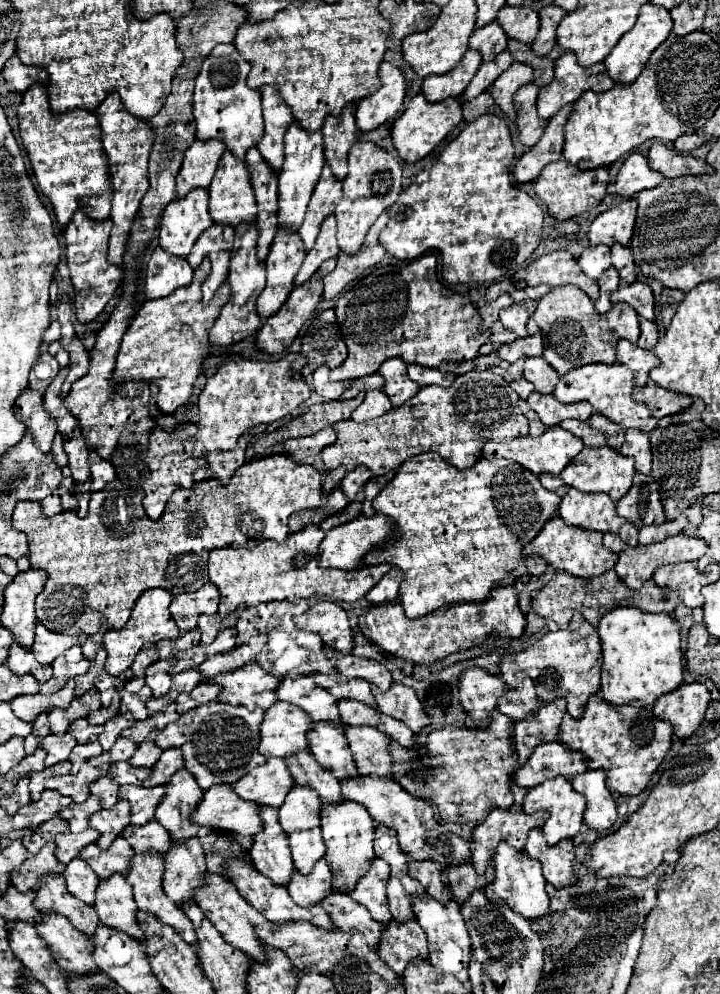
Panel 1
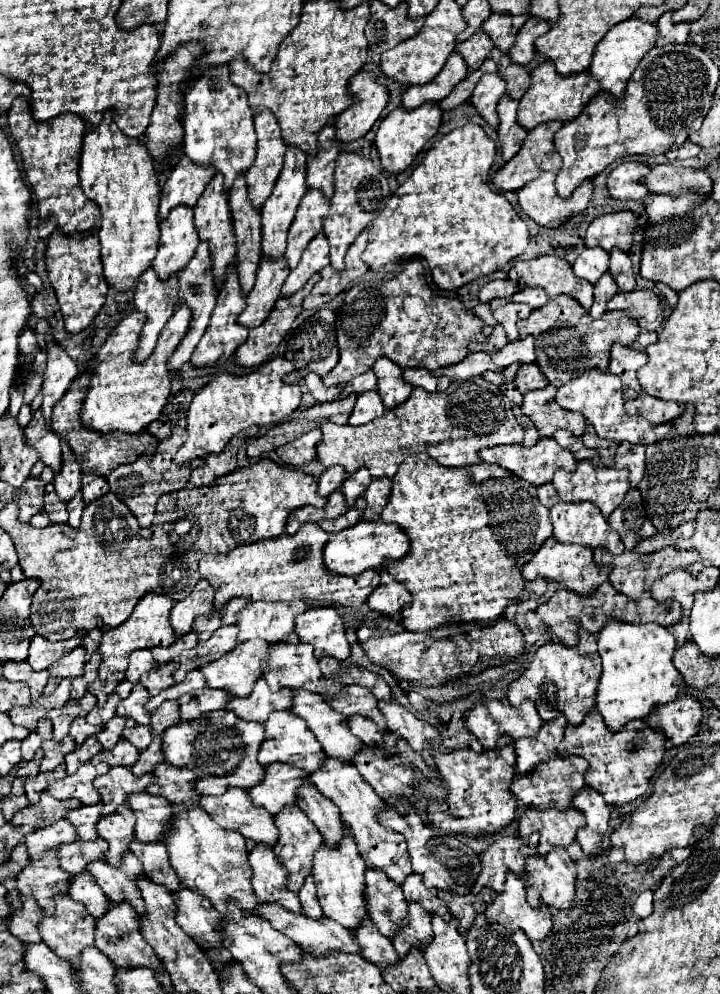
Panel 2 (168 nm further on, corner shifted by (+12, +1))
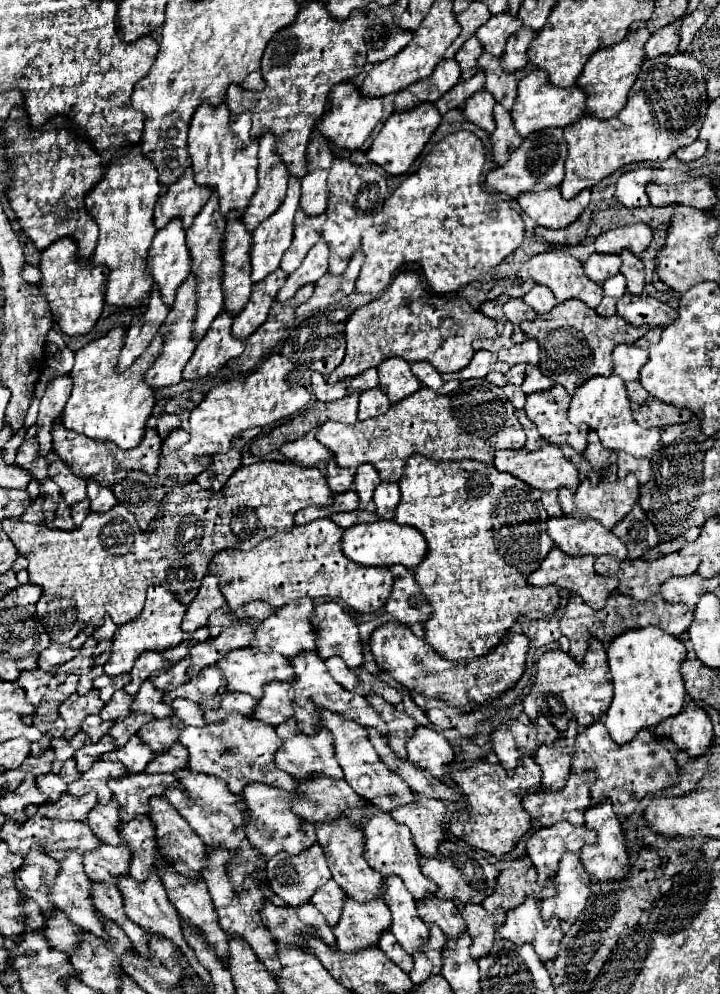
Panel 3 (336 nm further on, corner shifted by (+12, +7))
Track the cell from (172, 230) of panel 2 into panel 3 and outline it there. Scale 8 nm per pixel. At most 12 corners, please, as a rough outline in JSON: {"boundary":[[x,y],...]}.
{"boundary":[[181,221],[157,231],[147,273],[171,307],[191,273]]}

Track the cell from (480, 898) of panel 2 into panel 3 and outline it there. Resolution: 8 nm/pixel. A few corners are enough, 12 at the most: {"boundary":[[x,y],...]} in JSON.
{"boundary":[[457,903],[473,939],[471,955],[493,951],[495,917],[483,907]]}

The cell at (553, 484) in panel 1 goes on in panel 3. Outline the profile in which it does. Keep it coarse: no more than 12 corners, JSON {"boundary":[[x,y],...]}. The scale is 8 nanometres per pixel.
{"boundary":[[557,491],[543,493],[543,507],[551,517],[563,515]]}

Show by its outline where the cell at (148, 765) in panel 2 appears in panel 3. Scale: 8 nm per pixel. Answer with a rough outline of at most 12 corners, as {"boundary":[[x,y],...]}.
{"boundary":[[175,743],[157,755],[147,773],[175,773],[187,769],[187,751]]}

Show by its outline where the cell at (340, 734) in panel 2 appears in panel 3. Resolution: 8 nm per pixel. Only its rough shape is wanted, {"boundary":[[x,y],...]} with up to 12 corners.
{"boundary":[[329,711],[345,781],[383,811],[417,803],[385,767],[367,731]]}

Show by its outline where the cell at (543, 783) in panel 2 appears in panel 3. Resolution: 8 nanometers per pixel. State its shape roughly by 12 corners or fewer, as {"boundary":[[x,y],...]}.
{"boundary":[[571,773],[559,793],[523,797],[523,807],[543,827],[569,821],[579,827],[591,807],[597,775]]}

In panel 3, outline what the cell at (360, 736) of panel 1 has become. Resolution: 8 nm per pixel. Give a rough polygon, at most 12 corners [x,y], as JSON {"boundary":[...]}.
{"boundary":[[417,795],[391,811],[425,857],[445,841],[447,805]]}

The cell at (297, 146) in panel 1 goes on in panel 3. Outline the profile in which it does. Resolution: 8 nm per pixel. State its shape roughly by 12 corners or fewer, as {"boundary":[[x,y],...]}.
{"boundary":[[301,181],[253,233],[253,283],[279,269],[293,239]]}

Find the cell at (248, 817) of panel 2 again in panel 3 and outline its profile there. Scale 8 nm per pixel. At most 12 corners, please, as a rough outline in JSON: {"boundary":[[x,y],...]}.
{"boundary":[[261,783],[241,797],[247,837],[265,857],[317,843],[293,795]]}

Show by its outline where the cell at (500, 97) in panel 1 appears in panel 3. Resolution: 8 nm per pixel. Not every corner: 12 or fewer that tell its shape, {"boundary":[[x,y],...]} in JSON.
{"boundary":[[477,91],[463,107],[467,121],[495,131],[495,99]]}

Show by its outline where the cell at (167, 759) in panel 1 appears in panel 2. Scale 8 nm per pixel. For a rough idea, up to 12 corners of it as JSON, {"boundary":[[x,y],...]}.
{"boundary":[[159,763],[145,791],[167,801],[197,801],[193,771]]}

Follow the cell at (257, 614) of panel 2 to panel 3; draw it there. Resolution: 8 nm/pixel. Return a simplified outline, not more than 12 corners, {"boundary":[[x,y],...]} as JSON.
{"boundary":[[311,599],[255,625],[253,645],[291,659],[317,651]]}

